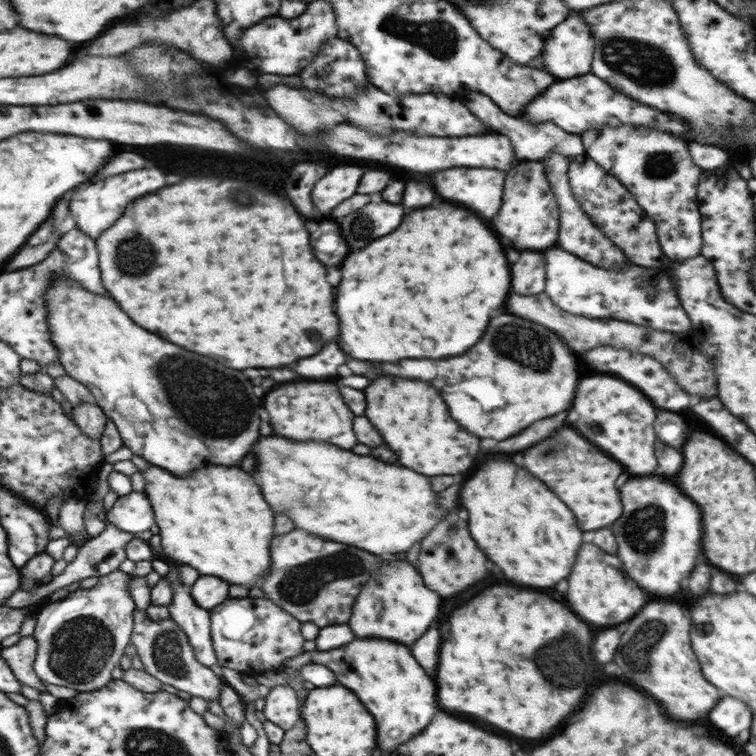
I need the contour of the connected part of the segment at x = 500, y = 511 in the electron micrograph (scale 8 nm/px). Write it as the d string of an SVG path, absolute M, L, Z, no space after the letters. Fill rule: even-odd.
M493 456L485 458L461 486L459 502L469 514L469 530L473 530L477 546L489 554L489 560L501 568L507 580L533 590L551 590L557 582L569 576L575 554L581 546L581 530L575 526L575 518L565 508L565 504L523 468L511 464L505 458L499 458L499 462Z

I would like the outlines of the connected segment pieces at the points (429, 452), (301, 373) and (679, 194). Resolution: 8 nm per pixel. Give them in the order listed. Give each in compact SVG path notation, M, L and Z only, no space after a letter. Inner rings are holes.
M379 378L373 380L365 390L365 418L375 426L383 442L399 456L401 466L417 470L425 476L451 476L469 468L473 462L479 440L461 430L447 414L437 390L419 380L403 378Z
M329 342L321 354L315 354L313 358L305 358L305 362L297 362L291 370L299 378L323 378L323 376L333 376L337 366L341 366L345 360L343 352L337 348L335 342Z
M601 126L579 136L584 154L618 179L653 219L665 256L672 261L697 257L701 248L701 217L696 192L702 169L689 155L688 143L669 131L648 126Z

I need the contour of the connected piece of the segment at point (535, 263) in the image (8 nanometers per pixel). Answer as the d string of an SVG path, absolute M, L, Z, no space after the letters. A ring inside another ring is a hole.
M521 252L513 264L513 290L525 296L544 290L545 270L543 256L539 252Z

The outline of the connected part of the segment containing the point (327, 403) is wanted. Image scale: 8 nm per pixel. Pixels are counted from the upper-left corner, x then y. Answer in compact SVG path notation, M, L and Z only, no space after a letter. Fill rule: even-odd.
M323 382L285 384L281 388L271 390L265 396L263 408L269 416L269 424L275 436L283 436L295 442L303 442L303 440L329 442L329 444L341 446L343 450L349 450L355 446L355 436L351 432L353 414L347 410L347 406L339 398L339 392L333 384L323 384Z

